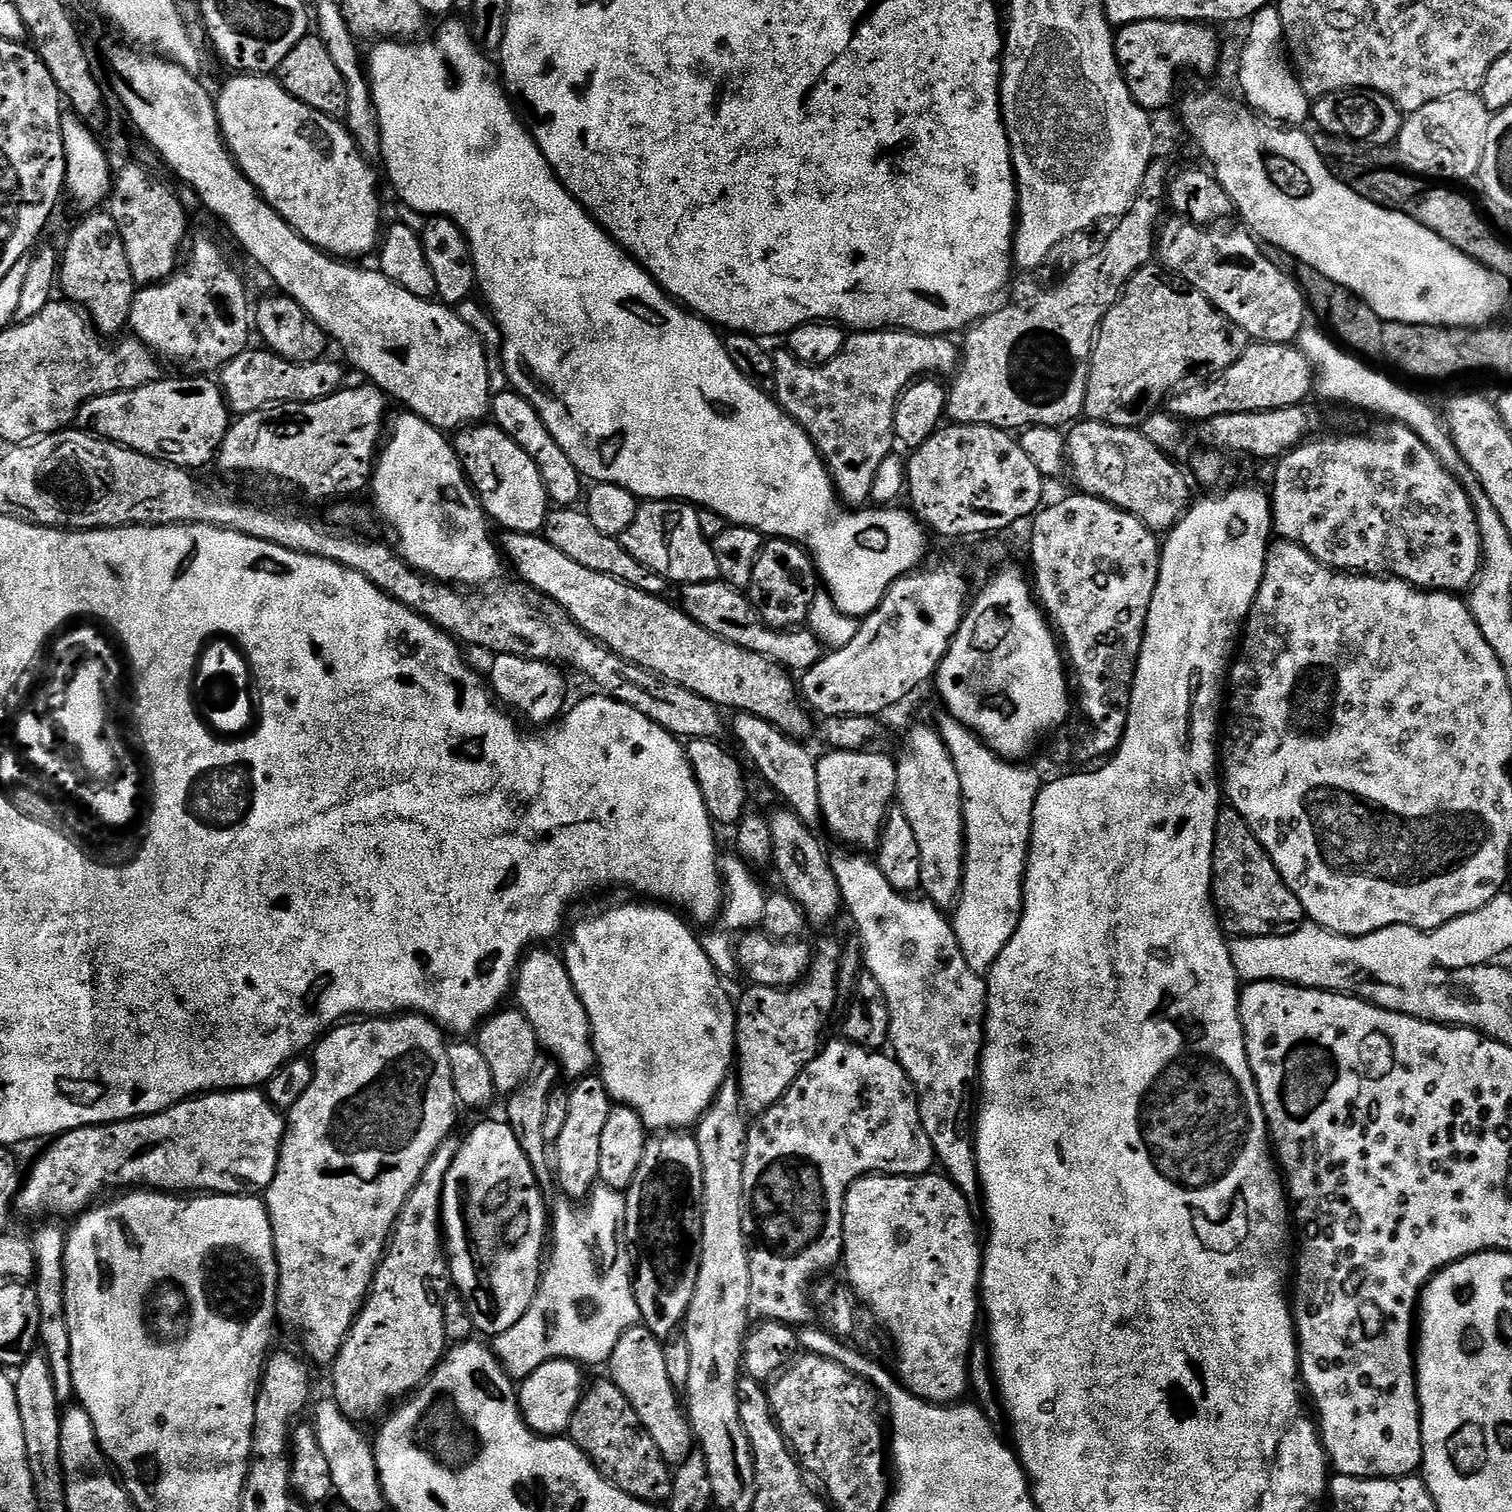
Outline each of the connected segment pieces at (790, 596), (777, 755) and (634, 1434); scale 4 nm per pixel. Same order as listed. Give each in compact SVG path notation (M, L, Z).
M769 539L756 560L750 589L752 605L760 611L766 623L773 628L803 625L817 591L818 573L811 555L795 540Z
M740 712L737 720L731 721L731 728L736 730L736 736L744 747L746 755L752 759L752 764L769 780L771 786L788 802L787 807L802 818L802 822L816 826L821 823L820 795L818 794L817 757L811 756L803 748L799 739L780 731L775 724L758 718L749 712Z
M610 1378L598 1381L593 1388L591 1385L585 1391L576 1411L576 1417L572 1419L570 1436L576 1441L577 1446L590 1457L592 1463L600 1469L604 1479L612 1481L626 1494L639 1500L647 1500L650 1504L659 1505L663 1505L672 1498L673 1473L670 1471L670 1465L662 1458L662 1454L658 1450L654 1438L650 1438L646 1426L642 1426L634 1406L630 1406L630 1398L626 1398L626 1394L622 1394L620 1387Z

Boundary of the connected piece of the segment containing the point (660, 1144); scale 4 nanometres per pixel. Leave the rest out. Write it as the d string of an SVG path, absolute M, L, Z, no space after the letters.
M653 1135L646 1146L642 1166L638 1168L632 1187L627 1189L626 1199L626 1232L634 1245L634 1256L638 1261L634 1268L634 1287L640 1301L642 1320L664 1342L672 1338L667 1336L674 1335L679 1324L681 1327L687 1321L700 1273L700 1247L704 1229L704 1174L702 1154L698 1150L695 1135Z

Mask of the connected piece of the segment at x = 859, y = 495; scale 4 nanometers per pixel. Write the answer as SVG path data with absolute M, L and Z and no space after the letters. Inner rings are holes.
M885 330L882 332L853 331L844 341L842 349L833 360L825 364L804 364L799 358L787 350L775 353L776 392L774 399L784 407L796 422L804 427L808 436L816 443L816 449L824 457L828 471L832 474L832 483L843 503L848 506L864 506L872 500L874 478L878 474L878 466L893 455L898 441L894 430L894 410L909 384L931 374L936 378L951 377L960 367L961 349L957 341L947 335L927 336L921 332L903 330Z

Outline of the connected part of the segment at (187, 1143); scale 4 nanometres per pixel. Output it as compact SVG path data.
M237 1088L227 1092L209 1092L192 1097L191 1100L183 1100L182 1103L167 1108L153 1116L137 1116L134 1120L119 1120L116 1124L91 1124L88 1128L79 1128L73 1132L65 1132L63 1136L57 1136L52 1144L44 1152L44 1157L32 1168L32 1173L26 1176L26 1196L28 1201L24 1208L33 1212L40 1218L60 1218L56 1216L76 1216L89 1211L101 1199L107 1188L120 1187L120 1190L163 1190L169 1194L219 1194L222 1196L243 1196L253 1190L267 1190L274 1182L277 1172L280 1171L281 1149L286 1137L286 1116L260 1088Z

